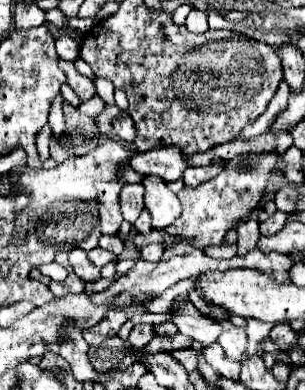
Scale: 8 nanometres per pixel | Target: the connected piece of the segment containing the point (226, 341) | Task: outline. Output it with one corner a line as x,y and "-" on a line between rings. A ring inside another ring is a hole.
235,329
235,331
227,331
227,333
221,333
221,337
217,339
225,351
225,355
233,361
247,361
249,357
245,355
245,347
247,347
247,335
243,329

